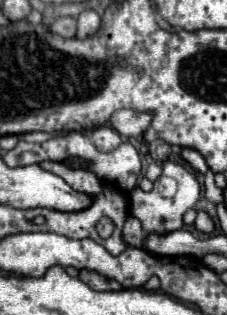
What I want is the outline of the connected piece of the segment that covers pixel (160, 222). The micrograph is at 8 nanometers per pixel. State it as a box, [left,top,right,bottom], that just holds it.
[130,162,200,232]

